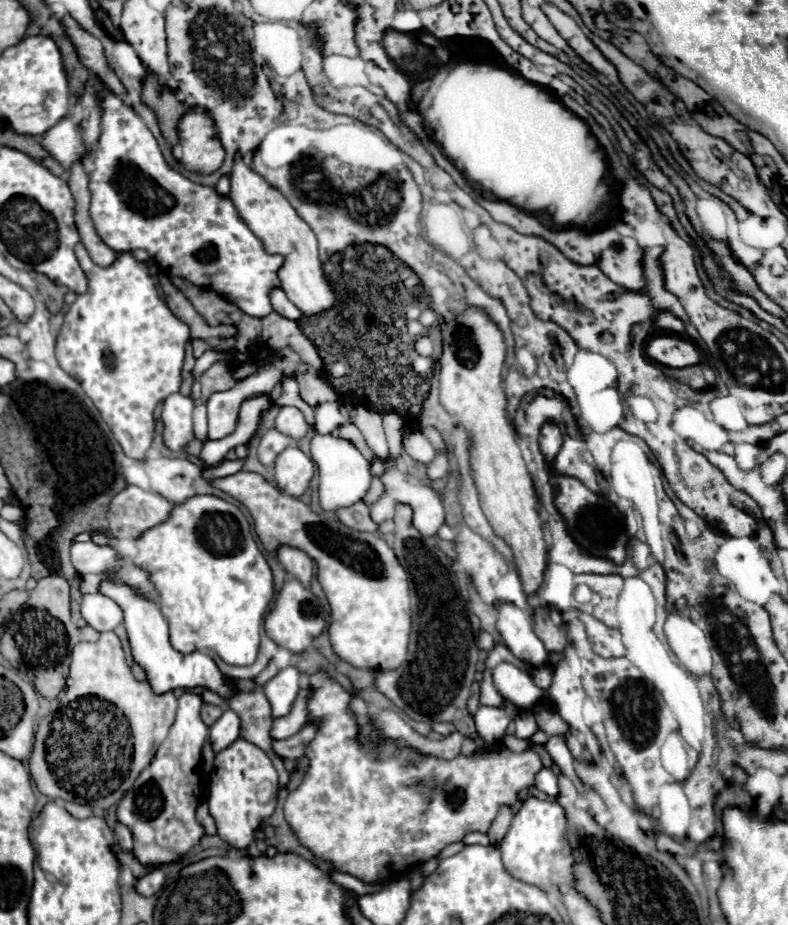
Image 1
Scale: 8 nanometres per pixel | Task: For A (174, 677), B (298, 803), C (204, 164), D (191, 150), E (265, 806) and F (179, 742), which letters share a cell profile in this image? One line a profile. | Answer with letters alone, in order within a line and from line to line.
A
B
C D
E
F

